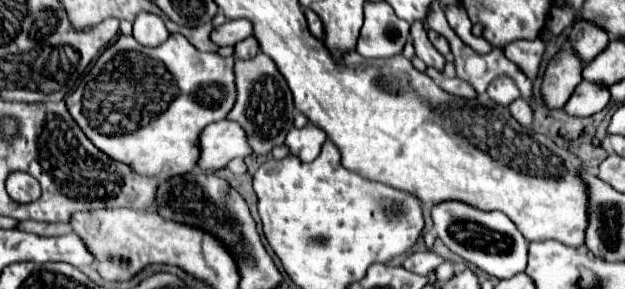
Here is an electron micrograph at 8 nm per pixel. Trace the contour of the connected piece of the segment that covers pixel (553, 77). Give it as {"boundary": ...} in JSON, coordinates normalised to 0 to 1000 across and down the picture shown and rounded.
{"boundary":[[[915,170],[896,176],[877,218],[864,329],[877,377],[896,377],[915,329],[918,301],[931,280],[931,211],[918,190]]]}

